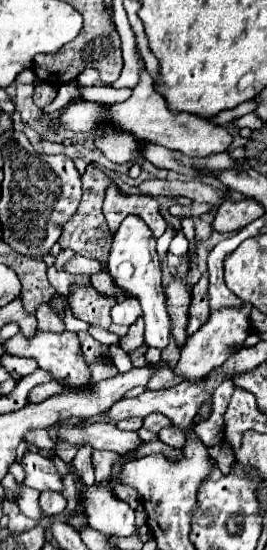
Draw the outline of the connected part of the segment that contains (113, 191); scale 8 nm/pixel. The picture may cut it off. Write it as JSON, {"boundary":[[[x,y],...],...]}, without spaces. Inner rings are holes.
{"boundary":[[[112,183],[106,191],[102,213],[106,217],[108,231],[116,231],[128,215],[138,215],[150,227],[156,239],[168,229],[166,221],[158,213],[156,199],[152,199],[150,195],[122,195],[116,183]]]}

